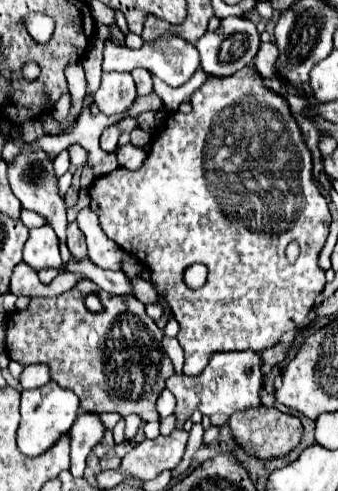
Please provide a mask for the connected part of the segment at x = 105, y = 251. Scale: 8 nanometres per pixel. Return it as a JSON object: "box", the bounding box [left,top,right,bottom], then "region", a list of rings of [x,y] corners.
{"box":[77,207,123,271],"region":[[[89,207],[81,209],[79,215],[77,215],[77,223],[79,223],[79,229],[85,235],[89,259],[101,269],[119,271],[123,251],[119,251],[119,247],[115,247],[115,243],[111,243],[107,239],[107,235],[103,235],[103,229],[99,227],[95,213]]]}

